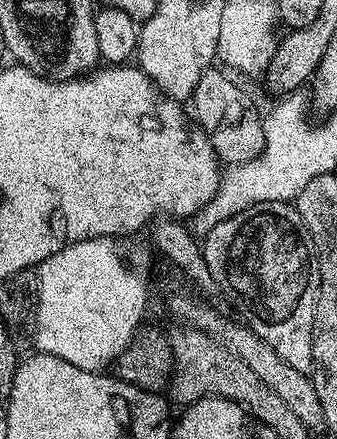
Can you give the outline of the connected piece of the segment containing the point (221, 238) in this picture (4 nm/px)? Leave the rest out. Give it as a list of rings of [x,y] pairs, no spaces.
[[[288,202],[259,203],[247,208],[204,235],[203,251],[218,291],[223,292],[245,313],[244,325],[271,344],[275,352],[291,368],[309,374],[313,365],[313,313],[319,292],[317,246],[309,233],[306,219],[299,216],[296,205]]]

